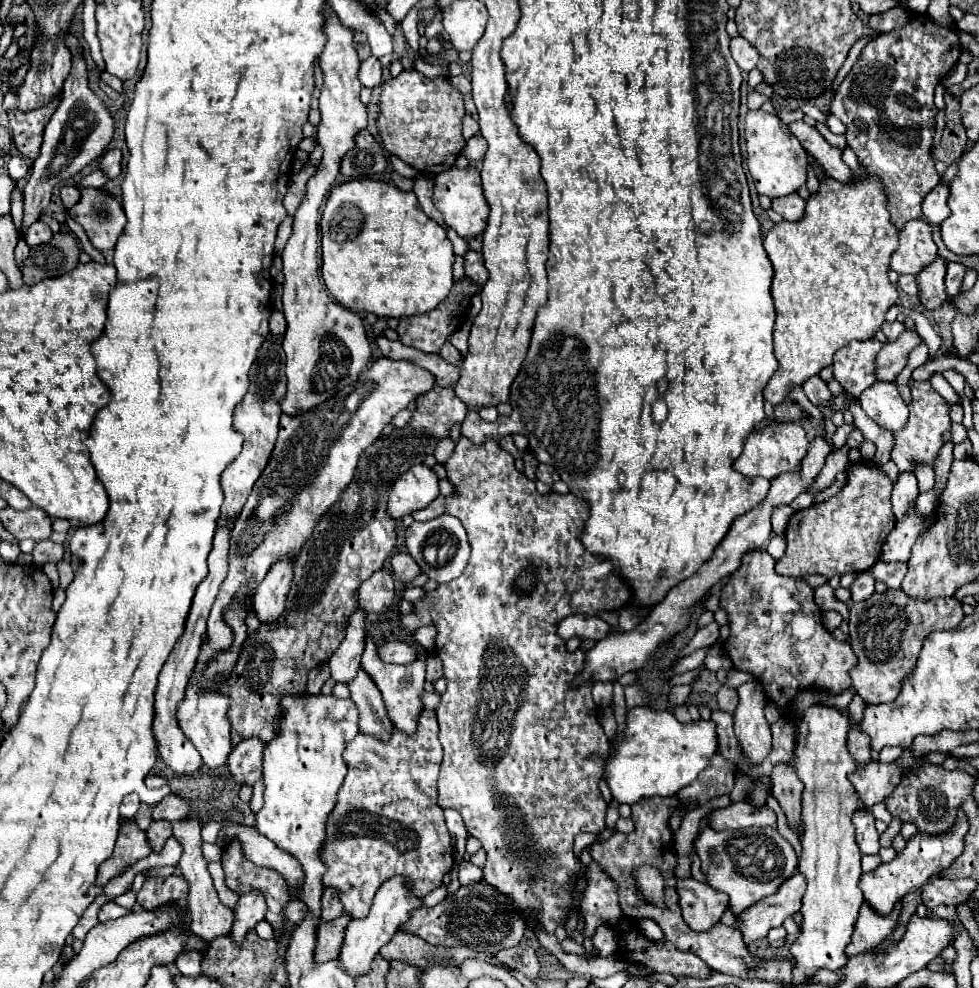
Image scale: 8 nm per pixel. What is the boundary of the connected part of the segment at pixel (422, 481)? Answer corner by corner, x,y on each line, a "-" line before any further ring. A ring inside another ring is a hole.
413,465
395,479
387,501
387,515
401,519
417,509
425,509
437,495
437,475
425,465

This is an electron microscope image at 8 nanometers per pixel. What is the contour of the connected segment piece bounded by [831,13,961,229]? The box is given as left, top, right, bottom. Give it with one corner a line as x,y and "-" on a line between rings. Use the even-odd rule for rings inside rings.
913,13
909,23
891,33
879,35
875,41
867,43
859,61
851,69
851,73
843,79
839,89
835,91
831,113
843,121
847,127
845,137
847,145
859,157
859,163
879,177
883,177
885,193
889,197
889,213
897,229
911,219
921,219
921,203
925,195
939,183
939,173
935,171
935,163
931,159
931,143
935,133
935,115
937,107
933,103
933,91
937,83
951,71
951,67
959,61
961,43
959,35
953,29
943,29
925,13

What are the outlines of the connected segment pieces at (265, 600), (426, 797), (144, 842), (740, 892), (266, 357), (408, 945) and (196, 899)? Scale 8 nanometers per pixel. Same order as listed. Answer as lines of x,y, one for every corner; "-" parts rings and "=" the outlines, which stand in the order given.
279,559
269,569
269,575
259,583
253,595
253,609
261,623
271,623
285,609
285,597
293,579
293,563
289,559
=
423,709
417,719
417,731
413,735
405,735
393,729
391,739
381,741
373,735
357,733
357,737
345,747
345,763
349,773
339,789
339,803
329,815
327,843
321,857
327,865
323,885
335,887
339,891
339,899
345,911
355,919
367,915
377,889
393,875
405,875
409,879
409,887
413,887
413,893
417,897
425,897
429,891
441,885
443,875
449,873
449,869
453,867
453,847
449,843
443,809
435,803
437,777
443,759
443,749
437,733
439,727
435,713
=
125,821
119,827
119,837
113,849
113,855
101,863
97,885
105,887
113,877
117,877
127,865
137,863
139,859
151,855
153,849
149,847
149,839
143,829
135,821
=
705,827
705,831
695,841
695,851
703,863
701,869
707,875
709,885
731,897
729,911
735,917
759,899
777,893
781,883
785,883
785,879
797,871
799,863
791,843
781,837
775,827
755,827
745,831
711,831
=
269,335
269,339
265,339
265,343
261,345
261,351
257,351
257,359
249,371
249,389
235,411
235,427
245,435
245,443
243,443
243,451
239,453
239,457
221,475
225,503
221,509
219,525
225,525
225,521
227,521
225,515
237,515
241,511
255,481
259,479
261,471
267,467
269,455
277,441
279,417
281,417
279,401
285,397
285,385
287,385
287,381
285,381
285,353
281,347
281,339
275,335
=
397,931
397,935
393,935
393,939
381,947
379,951
387,961
399,959
403,963
409,963
413,967
423,969
427,965
427,961
431,961
433,957
453,957
457,963
465,961
467,957
483,957
479,953
473,953
469,947
459,947
459,949
443,949
443,947
433,947
429,943
425,943
421,937
413,935
413,933
405,933
405,931
=
175,821
173,823
173,837
183,847
183,855
181,855
181,861
179,861
179,869
181,869
183,877
189,881
189,897
187,897
189,923
187,923
187,929
193,935
197,935
199,939
203,939
205,945
209,945
215,937
227,935
231,931
233,911
219,901
217,891
213,887
213,879
211,879
211,875
207,871
207,861
205,861
203,851
201,851
203,841
201,841
201,825
199,825
199,821

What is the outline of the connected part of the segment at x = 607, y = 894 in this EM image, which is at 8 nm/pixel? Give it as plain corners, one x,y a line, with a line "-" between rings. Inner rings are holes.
591,863
585,871
587,889
583,893
579,911
585,917
585,931
591,937
601,923
615,923
621,915
615,881
601,871
597,863

